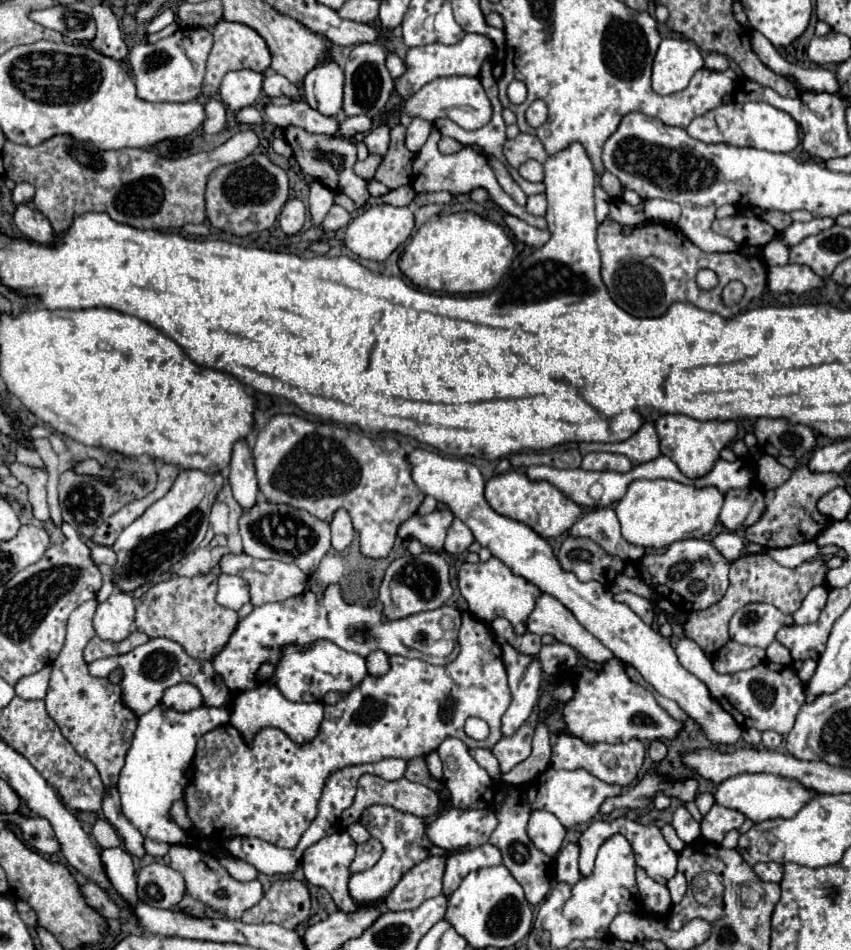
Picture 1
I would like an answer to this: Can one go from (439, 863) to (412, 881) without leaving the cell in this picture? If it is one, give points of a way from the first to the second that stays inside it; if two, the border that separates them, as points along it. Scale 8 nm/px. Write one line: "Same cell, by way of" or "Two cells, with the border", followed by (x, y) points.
Same cell, by way of (423, 882)

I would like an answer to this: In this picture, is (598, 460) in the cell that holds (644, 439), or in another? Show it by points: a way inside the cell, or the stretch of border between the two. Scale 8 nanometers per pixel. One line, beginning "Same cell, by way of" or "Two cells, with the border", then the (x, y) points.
Two cells, with the border (582, 457), (585, 457), (587, 454), (593, 452), (610, 452), (611, 454), (620, 454), (625, 455), (627, 456), (627, 458), (629, 458), (632, 467)

